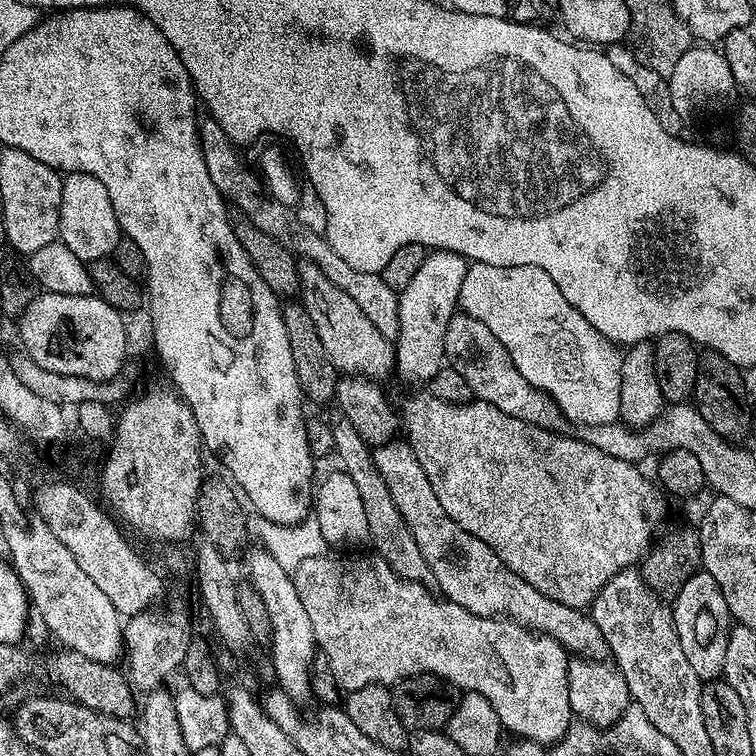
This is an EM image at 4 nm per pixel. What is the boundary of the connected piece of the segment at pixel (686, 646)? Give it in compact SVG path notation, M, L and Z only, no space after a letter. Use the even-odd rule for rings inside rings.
M706 571L695 572L674 597L671 610L674 626L678 630L678 642L682 642L682 651L686 653L694 674L698 674L702 682L723 677L726 642L734 621L732 611L726 606L726 598L722 598L718 582L714 582L714 578L710 578Z

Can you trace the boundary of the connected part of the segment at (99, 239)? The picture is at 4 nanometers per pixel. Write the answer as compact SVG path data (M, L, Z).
M69 172L63 177L59 210L59 239L84 263L107 259L122 239L120 223L106 186L85 172Z

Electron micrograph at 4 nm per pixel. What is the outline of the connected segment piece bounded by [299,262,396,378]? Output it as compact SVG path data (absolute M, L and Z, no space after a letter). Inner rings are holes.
M307 262L300 264L299 295L310 318L314 318L314 326L318 326L322 347L326 349L326 354L330 354L330 362L334 362L337 373L369 378L393 375L396 366L393 341L378 334L374 322L360 312L358 302L354 302L350 294L338 290L338 286L334 286L334 282L330 282L330 278L318 270L318 266Z

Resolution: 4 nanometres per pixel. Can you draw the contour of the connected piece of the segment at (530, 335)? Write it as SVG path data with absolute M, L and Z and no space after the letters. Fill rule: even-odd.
M469 263L465 281L462 282L461 286L459 307L462 309L463 315L478 318L478 322L485 324L490 330L490 334L494 334L494 338L498 342L502 342L502 346L510 354L518 374L522 374L522 378L526 378L526 382L530 382L530 386L534 386L539 392L543 392L556 405L565 421L572 423L573 420L576 426L617 423L620 415L622 362L624 361L621 349L609 342L602 334L598 334L598 330L594 330L594 326L590 326L590 322L586 322L586 318L582 318L582 314L578 314L578 310L574 310L574 306L570 306L570 302L566 302L566 298L562 298L562 290L558 290L558 286L554 286L554 278L550 278L550 274L546 274L546 270L542 270L538 266L490 266L489 264Z

